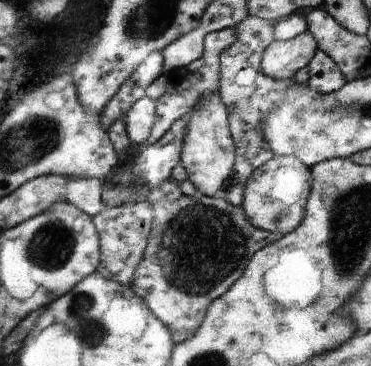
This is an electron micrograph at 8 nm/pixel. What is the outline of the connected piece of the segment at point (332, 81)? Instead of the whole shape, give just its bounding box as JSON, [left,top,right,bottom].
[309,49,345,94]

